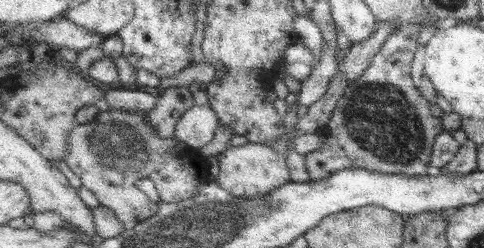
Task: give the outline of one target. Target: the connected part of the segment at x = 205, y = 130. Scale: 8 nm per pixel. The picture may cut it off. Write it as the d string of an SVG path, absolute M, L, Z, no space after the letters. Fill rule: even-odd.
M210 105L194 106L178 124L177 136L190 148L200 151L216 139L220 118Z

